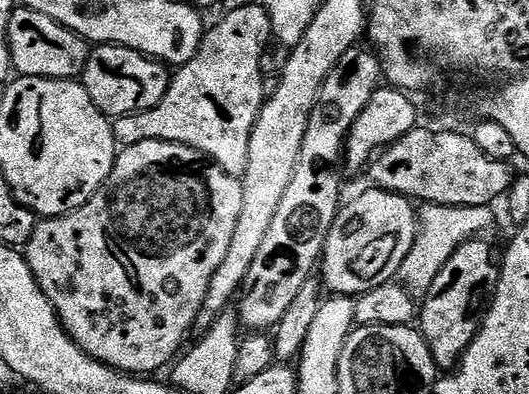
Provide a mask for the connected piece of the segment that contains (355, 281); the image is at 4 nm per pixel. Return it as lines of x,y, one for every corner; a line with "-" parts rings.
368,189
362,195
357,195
353,200
346,202
344,206
340,208
335,217
335,221
331,225
331,229
327,233
325,238
325,247
321,251
321,262
319,264
319,278
323,284
326,292
332,293
333,295
347,295
350,297
356,297
362,295
364,291
369,290
370,287
377,286
378,283
388,283
400,272
401,262
407,257
407,253
411,249
411,245
415,241
417,232
419,230
419,211
406,196
396,195
394,191
382,191
380,189

